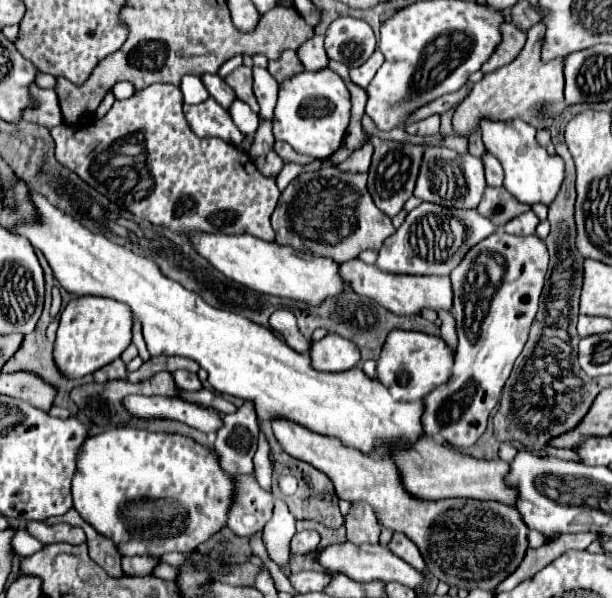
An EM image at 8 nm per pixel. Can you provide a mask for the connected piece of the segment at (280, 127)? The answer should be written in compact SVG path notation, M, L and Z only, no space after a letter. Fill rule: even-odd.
M303 71L279 85L279 99L273 115L273 135L277 141L289 143L301 155L329 159L331 153L341 147L341 139L349 123L349 109L349 91L335 71Z

